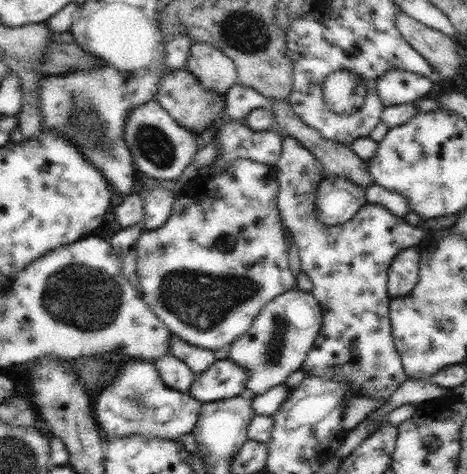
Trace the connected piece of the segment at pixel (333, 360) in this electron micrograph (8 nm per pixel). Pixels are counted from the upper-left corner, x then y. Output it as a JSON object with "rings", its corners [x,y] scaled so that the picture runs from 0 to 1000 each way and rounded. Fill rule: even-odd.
{"rings":[[[606,289],[602,327],[585,357],[597,386],[597,462],[615,504],[636,521],[645,576],[666,593],[666,627],[687,652],[687,694],[645,783],[670,795],[730,800],[760,833],[820,850],[876,800],[837,711],[829,576],[842,542],[859,534],[859,525],[897,517],[901,504],[910,504],[910,492],[897,479],[880,479],[867,458],[846,458],[824,437],[799,428],[782,428],[756,462],[734,475],[692,475],[675,437],[692,357],[632,289]],[[756,719],[764,724],[764,753],[752,753],[747,745]]]}

